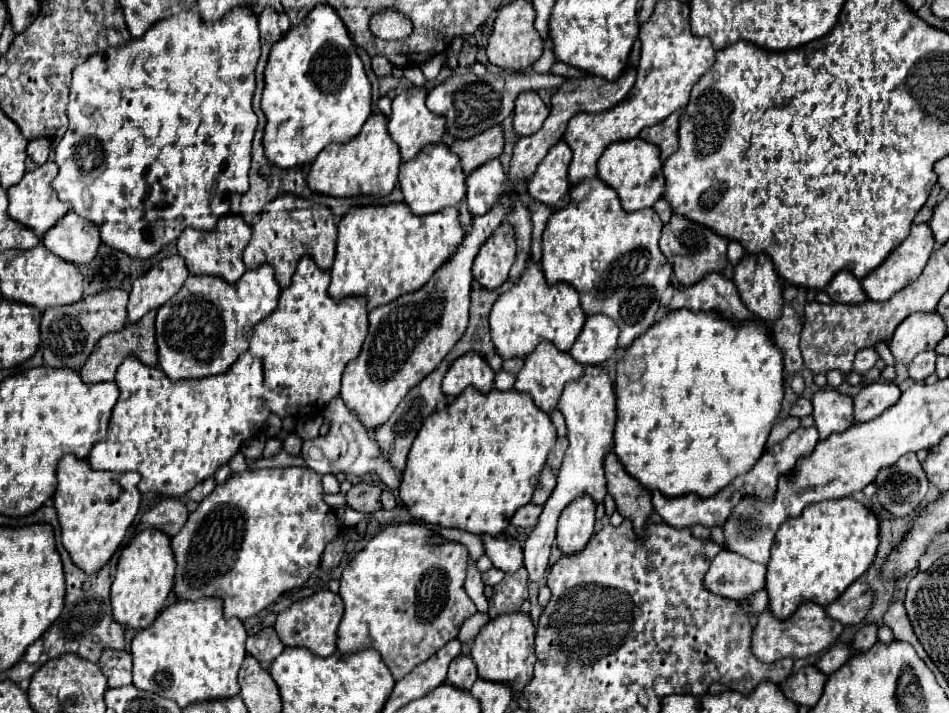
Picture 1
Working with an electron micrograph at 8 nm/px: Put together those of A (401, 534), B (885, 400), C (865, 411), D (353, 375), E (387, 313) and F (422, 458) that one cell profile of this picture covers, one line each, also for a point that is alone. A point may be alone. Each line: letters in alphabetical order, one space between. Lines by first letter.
A
B C
D E
F

